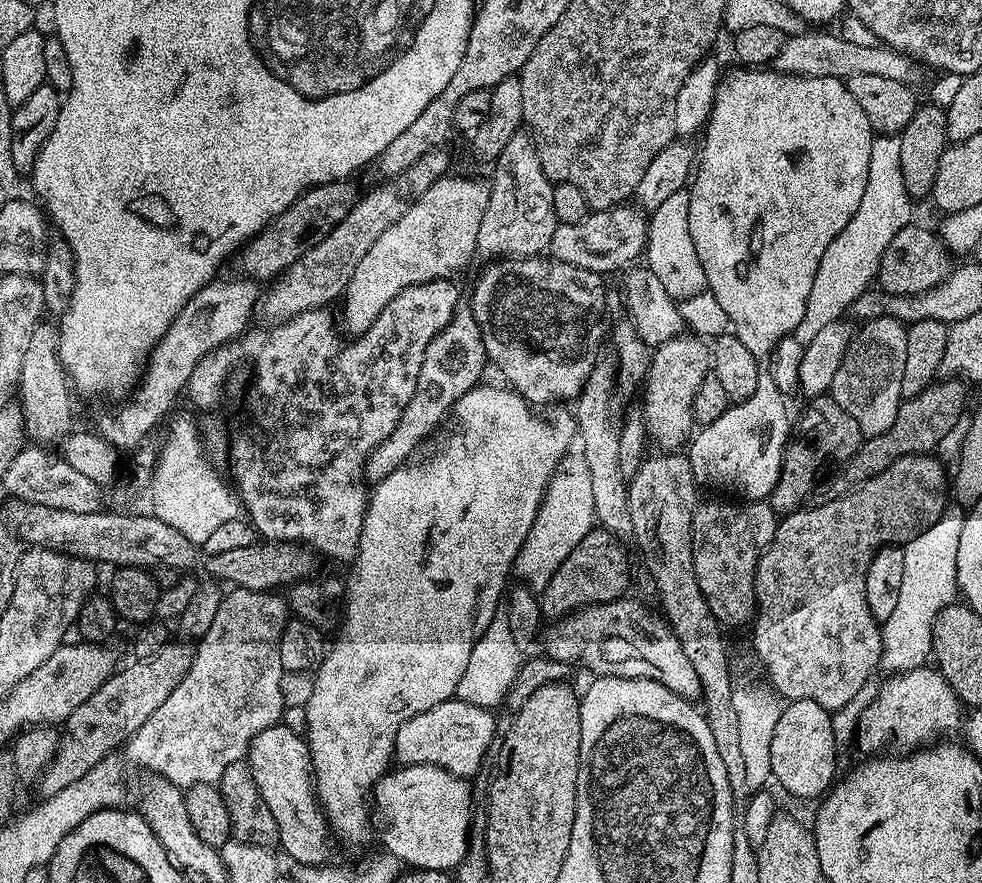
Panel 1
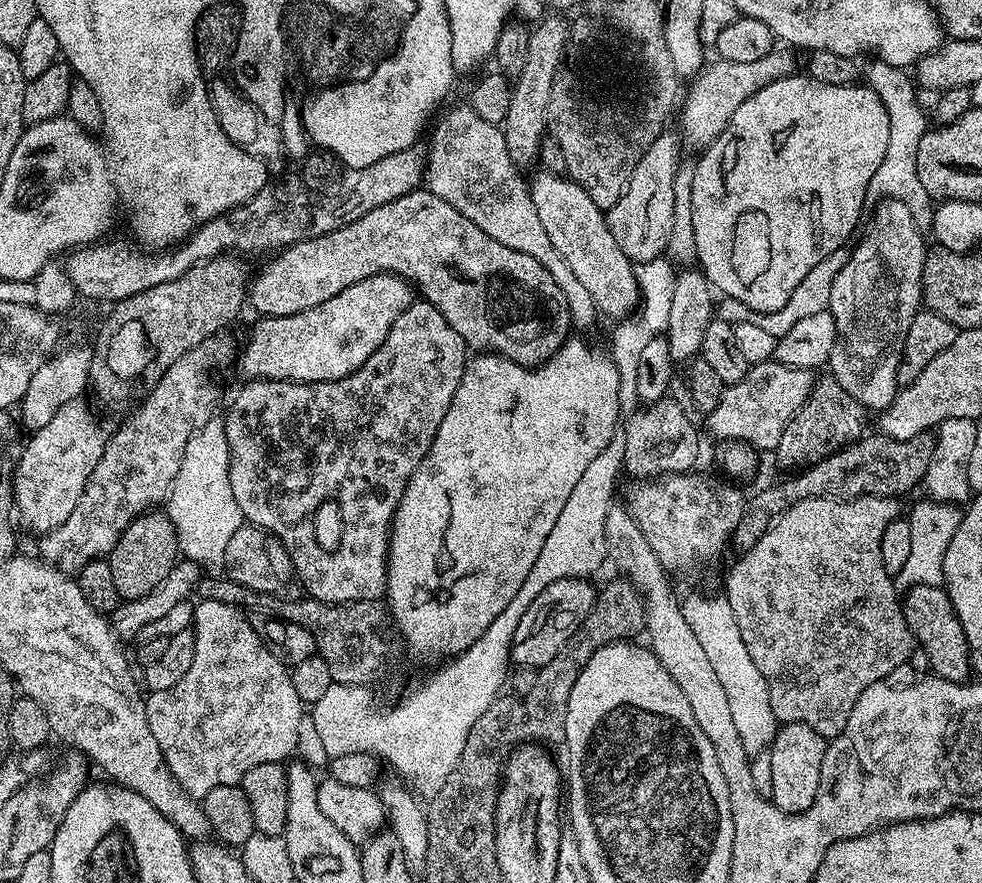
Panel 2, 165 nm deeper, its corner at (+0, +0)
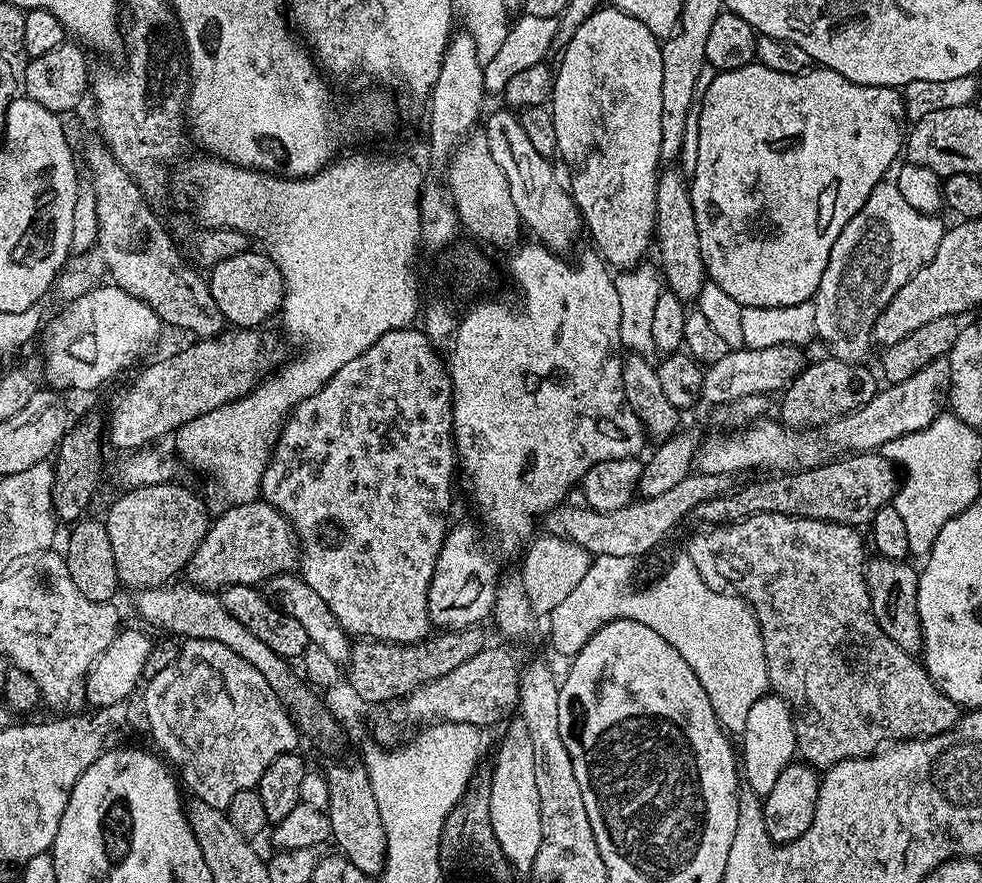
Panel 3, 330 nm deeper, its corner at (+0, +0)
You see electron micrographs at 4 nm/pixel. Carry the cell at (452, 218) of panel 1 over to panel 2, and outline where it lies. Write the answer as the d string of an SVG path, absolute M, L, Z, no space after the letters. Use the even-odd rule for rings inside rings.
M380 272L354 286L346 286L342 294L326 298L326 302L318 302L318 306L310 306L310 310L257 319L257 324L253 326L252 333L244 344L244 353L240 356L240 372L249 381L291 380L294 384L317 384L346 378L352 372L363 369L370 354L374 354L374 350L378 350L378 346L386 342L390 326L394 326L396 319L413 302L413 285L403 280L401 276L393 276L391 272Z

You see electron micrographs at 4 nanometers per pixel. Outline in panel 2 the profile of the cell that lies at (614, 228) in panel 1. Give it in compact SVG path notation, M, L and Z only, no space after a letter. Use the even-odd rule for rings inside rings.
M665 130L654 140L650 150L642 154L622 198L607 209L606 219L614 242L636 264L645 264L664 256L670 242L670 226L674 226L674 178L682 163L681 137Z

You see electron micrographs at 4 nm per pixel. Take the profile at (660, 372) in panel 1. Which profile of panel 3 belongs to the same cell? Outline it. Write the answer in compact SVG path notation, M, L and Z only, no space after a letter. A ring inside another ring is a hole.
M676 166L665 167L656 177L654 248L660 251L659 267L667 291L678 294L678 298L685 302L695 301L706 282L706 273L702 246L698 242L698 222L694 218L690 184L685 173Z

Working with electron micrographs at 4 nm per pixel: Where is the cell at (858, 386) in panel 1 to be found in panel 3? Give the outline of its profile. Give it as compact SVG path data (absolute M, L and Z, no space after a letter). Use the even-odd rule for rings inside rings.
M882 182L870 190L870 198L846 222L842 234L838 234L838 242L834 242L834 250L830 250L830 262L826 262L826 270L822 274L822 282L818 282L818 290L812 300L814 306L814 326L816 336L826 347L831 355L842 362L859 364L867 361L868 351L874 348L874 337L872 331L876 325L878 314L934 258L934 253L938 251L938 242L942 242L946 231L946 224L940 221L939 215L927 216L925 212L914 210L906 198L902 198L902 190L898 190L895 182Z

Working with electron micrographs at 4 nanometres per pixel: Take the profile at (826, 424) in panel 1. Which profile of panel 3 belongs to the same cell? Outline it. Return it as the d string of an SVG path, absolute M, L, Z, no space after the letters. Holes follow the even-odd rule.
M835 358L820 360L817 364L809 363L783 389L780 400L779 423L797 430L822 428L832 421L866 406L875 398L878 391L877 373L867 367L867 363L851 364Z

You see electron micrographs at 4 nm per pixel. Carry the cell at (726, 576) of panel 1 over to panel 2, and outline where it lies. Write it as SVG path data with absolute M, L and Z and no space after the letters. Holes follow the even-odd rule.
M693 470L678 472L675 476L636 478L631 481L626 507L634 522L638 522L638 530L646 534L650 550L658 554L658 562L662 562L665 572L692 576L695 572L710 567L723 554L724 547L733 543L736 527L746 507L746 496L736 489L739 487L735 483L720 480L715 480L712 476L703 476L700 470Z

